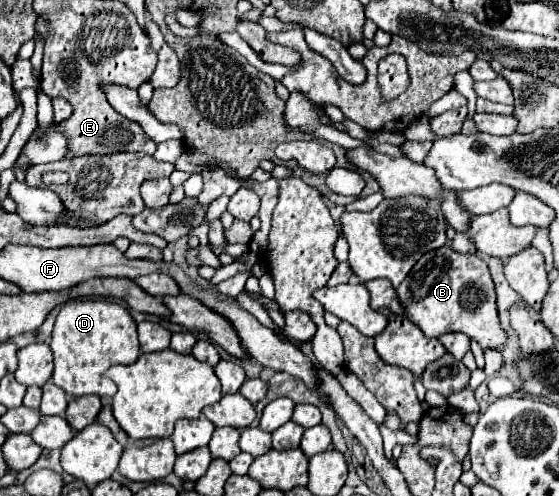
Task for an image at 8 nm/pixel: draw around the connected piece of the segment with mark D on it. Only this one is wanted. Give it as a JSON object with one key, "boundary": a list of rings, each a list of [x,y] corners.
{"boundary":[[[72,299],[62,305],[56,317],[50,349],[54,351],[54,385],[62,387],[70,397],[114,397],[116,385],[106,377],[106,371],[118,363],[130,365],[140,355],[137,323],[130,311],[118,303],[106,299]]]}

